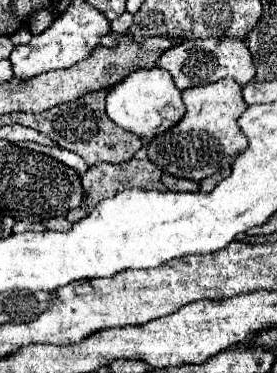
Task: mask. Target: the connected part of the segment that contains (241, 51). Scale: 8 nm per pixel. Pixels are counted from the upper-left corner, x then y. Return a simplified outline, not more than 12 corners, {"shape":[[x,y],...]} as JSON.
{"shape":[[239,38],[185,40],[157,66],[187,90],[255,76]]}

